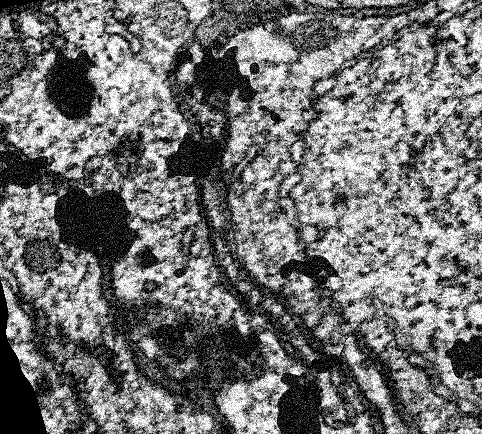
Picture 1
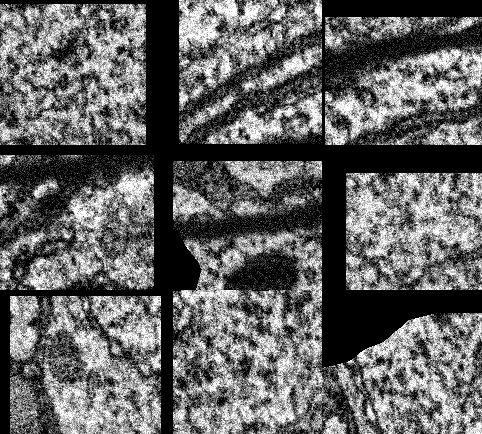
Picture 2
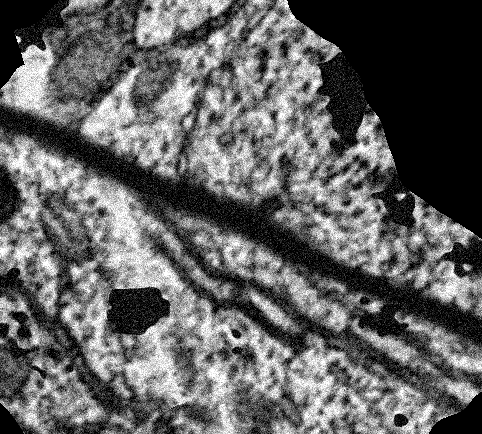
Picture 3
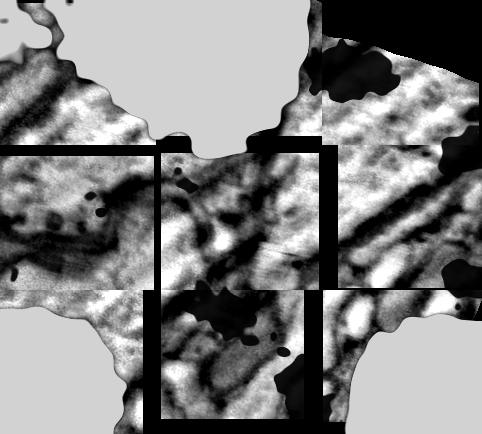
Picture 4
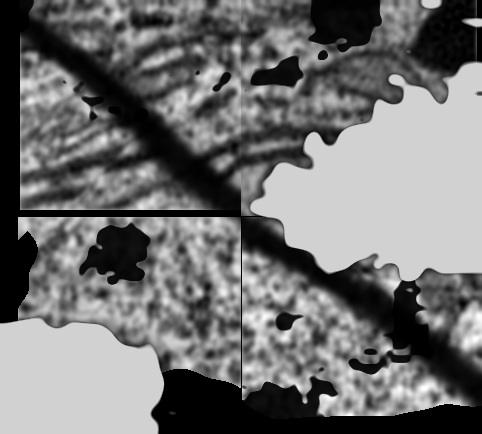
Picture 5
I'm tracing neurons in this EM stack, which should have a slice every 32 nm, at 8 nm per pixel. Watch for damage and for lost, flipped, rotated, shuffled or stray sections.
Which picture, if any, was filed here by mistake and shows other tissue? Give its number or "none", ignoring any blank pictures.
4

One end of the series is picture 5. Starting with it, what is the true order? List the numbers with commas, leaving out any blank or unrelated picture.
5, 3, 2, 1

